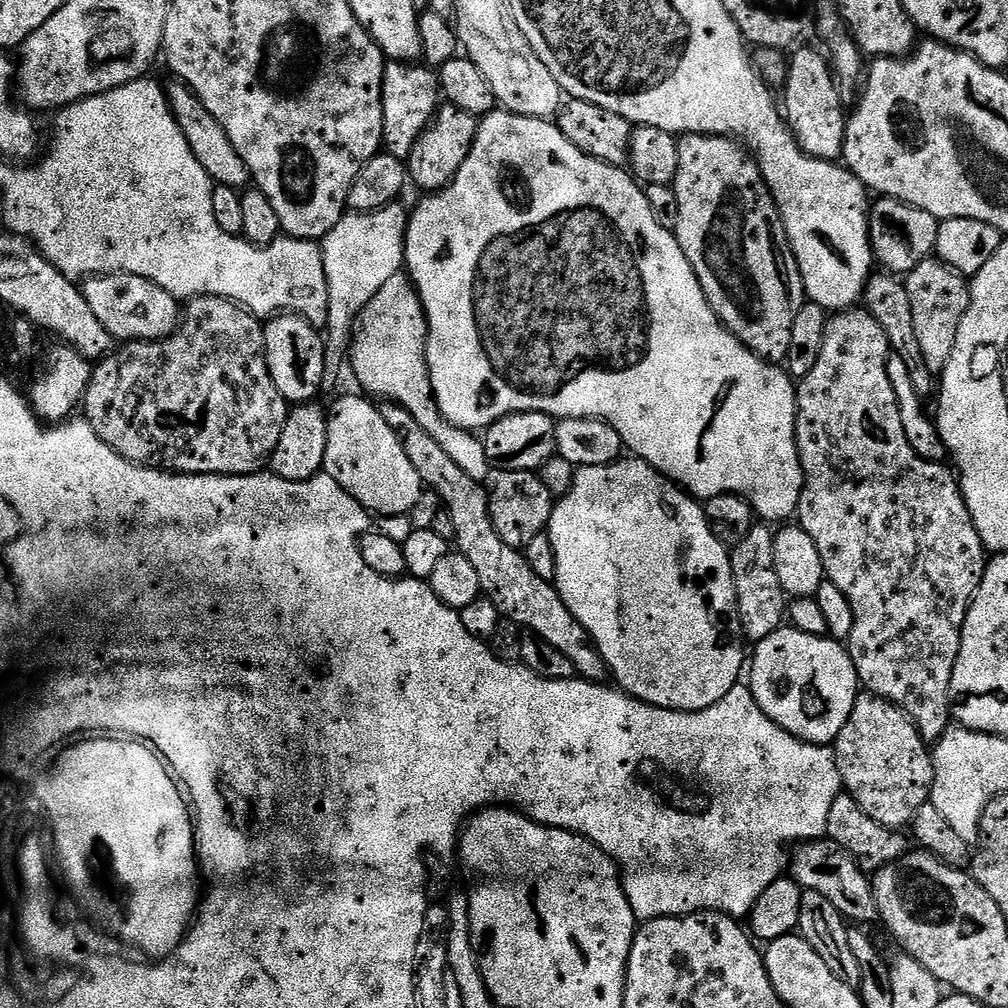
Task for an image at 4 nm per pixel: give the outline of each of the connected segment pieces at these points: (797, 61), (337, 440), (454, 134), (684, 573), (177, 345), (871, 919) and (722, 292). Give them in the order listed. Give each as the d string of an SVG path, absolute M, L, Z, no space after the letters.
M797 47L788 60L788 77L782 85L782 112L787 119L788 128L807 156L836 162L844 155L848 129L846 107L840 101L836 73L829 57L816 48L804 47Z
M344 396L330 408L323 471L369 513L377 512L385 518L408 516L422 491L418 470L406 458L399 434L382 418L379 407L371 399L360 396Z
M449 103L437 108L431 126L424 131L422 138L418 138L418 142L414 142L414 150L410 150L408 155L406 167L409 181L413 185L416 183L421 193L442 192L458 170L462 170L462 164L474 146L477 127L477 117L466 114L466 110L458 110Z
M621 458L614 464L577 468L574 486L570 486L570 494L556 500L556 509L548 523L546 534L554 546L556 555L556 579L554 581L562 602L582 622L582 626L592 636L609 673L616 676L615 683L628 695L653 704L659 708L672 708L675 712L697 712L714 706L714 702L724 700L737 687L736 679L740 671L746 668L746 637L744 627L740 624L740 611L736 605L736 587L732 573L732 557L729 549L714 534L708 515L704 513L704 504L697 497L689 494L679 484L663 476L656 468L639 458Z
M197 296L196 299L187 301L180 327L171 336L161 340L129 340L121 343L119 348L93 367L88 389L84 392L82 416L88 421L94 434L98 434L98 438L102 438L106 446L122 454L122 458L143 464L145 468L163 468L169 472L182 472L185 476L248 476L251 472L261 471L271 461L274 446L278 446L278 438L282 438L282 426L286 426L290 405L282 398L282 394L278 394L274 378L270 378L264 324L244 305L221 296Z
M806 840L795 845L790 856L790 876L801 888L822 894L822 898L834 902L836 909L849 922L857 920L860 923L857 925L868 926L864 924L877 923L880 920L880 910L869 873L860 867L849 852L842 850L842 846L832 840Z
M681 135L674 187L678 198L678 226L674 235L710 306L716 311L716 317L763 360L787 361L790 342L794 342L794 318L798 318L798 310L802 310L806 297L784 220L776 209L776 199L768 189L759 164L750 158L745 145L735 138Z

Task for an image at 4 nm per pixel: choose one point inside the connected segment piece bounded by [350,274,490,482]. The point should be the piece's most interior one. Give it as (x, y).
(389, 355)

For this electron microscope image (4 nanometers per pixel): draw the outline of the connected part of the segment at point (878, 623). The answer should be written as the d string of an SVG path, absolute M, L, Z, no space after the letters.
M853 306L837 311L829 319L826 338L822 342L822 354L818 354L814 370L802 377L796 390L796 445L804 471L804 493L800 499L798 524L806 530L806 534L810 534L810 538L814 538L814 546L818 546L818 554L822 554L827 583L838 586L838 590L846 594L854 610L854 630L848 636L846 647L852 655L861 685L874 695L886 698L891 704L897 704L915 722L925 741L938 742L950 727L952 675L962 642L966 614L984 577L986 549L964 501L964 492L960 488L957 473L947 463L923 460L918 454L914 454L914 446L910 446L906 430L902 430L902 414L898 414L898 398L894 394L894 386L888 373L889 355L886 330L880 325L878 318L874 318L863 307Z

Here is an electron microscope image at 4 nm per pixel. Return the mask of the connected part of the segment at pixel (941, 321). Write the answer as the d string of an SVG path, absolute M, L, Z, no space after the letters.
M929 258L907 273L904 285L906 294L910 294L910 307L914 309L914 331L918 334L918 346L922 346L922 358L926 358L926 366L933 374L943 373L946 362L950 362L950 354L954 354L958 326L962 326L962 318L966 318L970 306L972 290L969 277L956 272L949 264L943 264L938 258Z

